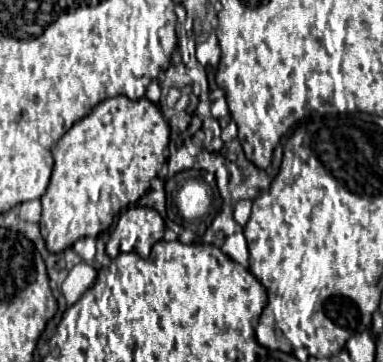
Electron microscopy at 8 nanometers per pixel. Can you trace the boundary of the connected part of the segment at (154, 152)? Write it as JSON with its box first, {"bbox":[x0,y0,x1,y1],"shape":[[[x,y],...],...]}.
{"bbox":[41,96,169,254],"shape":[[[117,96],[103,100],[85,118],[73,124],[71,130],[63,134],[53,152],[53,174],[47,192],[41,196],[43,216],[41,216],[41,236],[49,252],[59,254],[73,246],[79,238],[99,236],[109,230],[115,215],[126,211],[131,202],[137,202],[149,188],[149,182],[157,176],[157,170],[165,164],[165,150],[169,144],[169,124],[161,116],[159,108],[141,98],[131,102],[127,96]]]}

